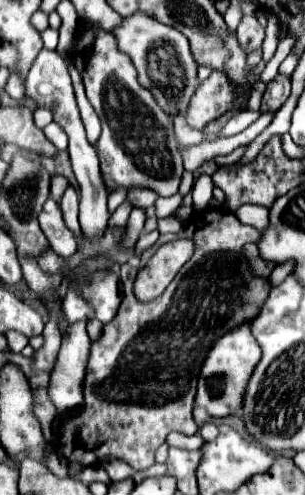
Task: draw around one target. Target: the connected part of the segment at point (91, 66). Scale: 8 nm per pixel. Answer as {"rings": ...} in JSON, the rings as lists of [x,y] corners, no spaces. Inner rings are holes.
{"rings":[[[94,27],[80,29],[76,35],[72,59],[80,59],[80,43],[84,43],[84,49],[90,49],[84,59],[82,81],[86,87],[88,101],[102,121],[102,135],[96,143],[96,153],[100,159],[100,173],[106,191],[112,193],[116,189],[144,187],[152,189],[160,197],[170,197],[178,193],[184,169],[182,153],[174,137],[172,119],[168,119],[168,115],[160,109],[154,95],[138,83],[138,75],[132,61],[116,49],[112,33]],[[152,149],[170,151],[154,153]]]}

